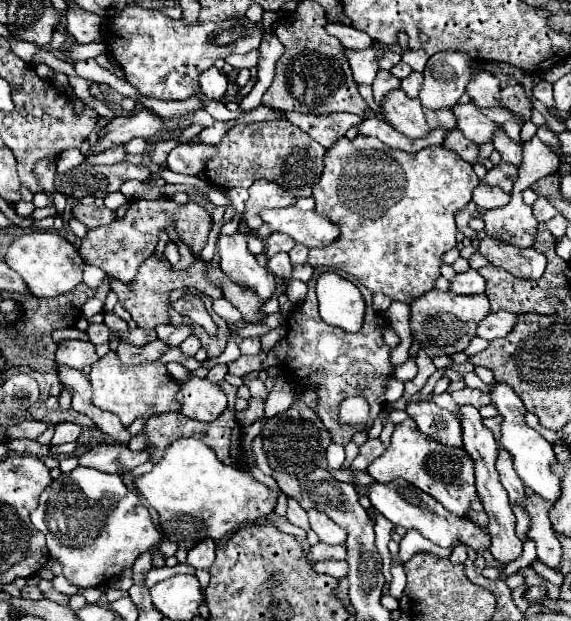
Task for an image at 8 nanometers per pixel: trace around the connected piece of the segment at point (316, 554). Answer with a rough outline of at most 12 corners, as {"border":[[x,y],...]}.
{"border":[[317,543],[309,547],[311,561],[345,559],[345,545]]}

